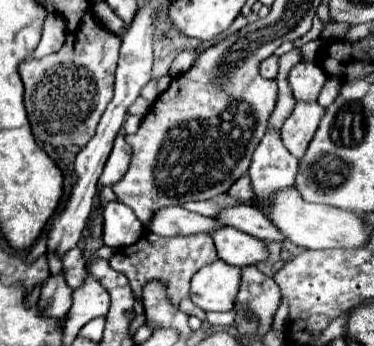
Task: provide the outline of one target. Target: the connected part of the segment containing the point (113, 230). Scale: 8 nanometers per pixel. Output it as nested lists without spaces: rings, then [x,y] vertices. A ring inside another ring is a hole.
[[[106,202],[104,208],[104,244],[112,248],[126,248],[138,242],[144,228],[134,212],[122,202]]]

